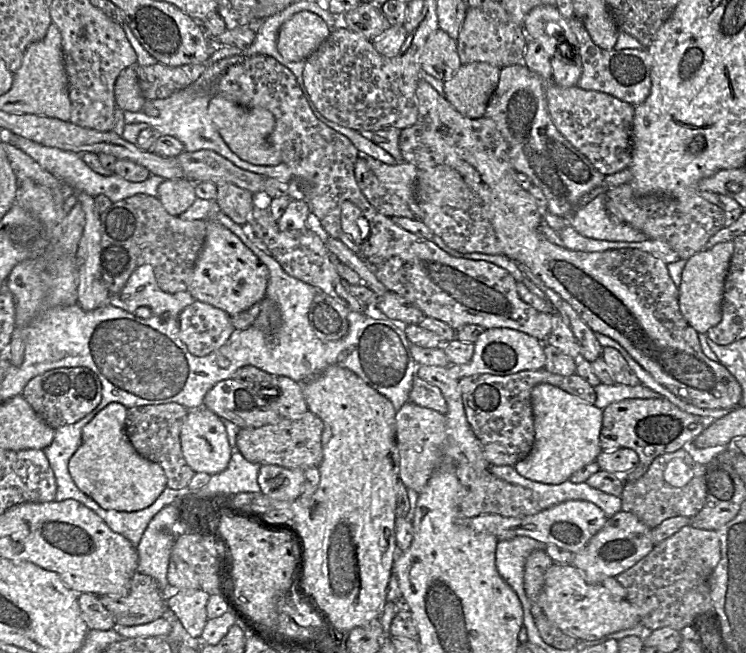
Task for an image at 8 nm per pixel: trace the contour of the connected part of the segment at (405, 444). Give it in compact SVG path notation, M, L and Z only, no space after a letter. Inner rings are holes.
M407 402L396 414L396 441L400 456L399 480L407 489L420 493L438 469L446 437L446 416L413 402Z

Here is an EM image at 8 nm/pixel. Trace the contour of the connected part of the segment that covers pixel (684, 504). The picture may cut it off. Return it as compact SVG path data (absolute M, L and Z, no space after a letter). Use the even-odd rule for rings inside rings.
M683 448L657 456L647 472L636 481L627 482L620 496L621 510L634 514L651 529L664 520L686 516L694 517L706 502L706 466L698 463Z

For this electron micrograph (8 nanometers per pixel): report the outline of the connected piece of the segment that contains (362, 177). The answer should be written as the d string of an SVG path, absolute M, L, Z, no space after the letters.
M363 157L355 163L355 179L368 202L381 214L417 219L402 198L383 186Z

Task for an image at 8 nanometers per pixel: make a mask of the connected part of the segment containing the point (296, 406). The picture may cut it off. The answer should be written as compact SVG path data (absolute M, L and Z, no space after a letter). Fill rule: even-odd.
M278 376L277 382L279 395L274 400L268 400L268 403L281 418L297 418L309 411L303 394L304 383L298 383L286 376Z

